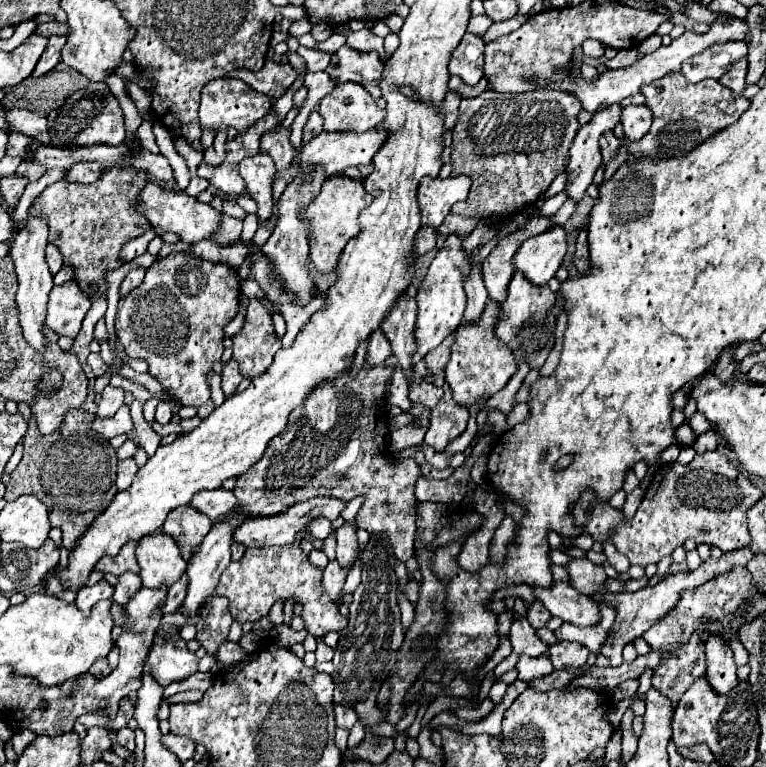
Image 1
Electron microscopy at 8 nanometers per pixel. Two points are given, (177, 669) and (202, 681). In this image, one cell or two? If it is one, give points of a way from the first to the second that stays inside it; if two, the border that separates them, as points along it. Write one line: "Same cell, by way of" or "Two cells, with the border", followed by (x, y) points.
Two cells, with the border (163, 688), (168, 687), (168, 685), (171, 685), (176, 681), (183, 681), (184, 679), (189, 679), (194, 673), (197, 673), (199, 670)

